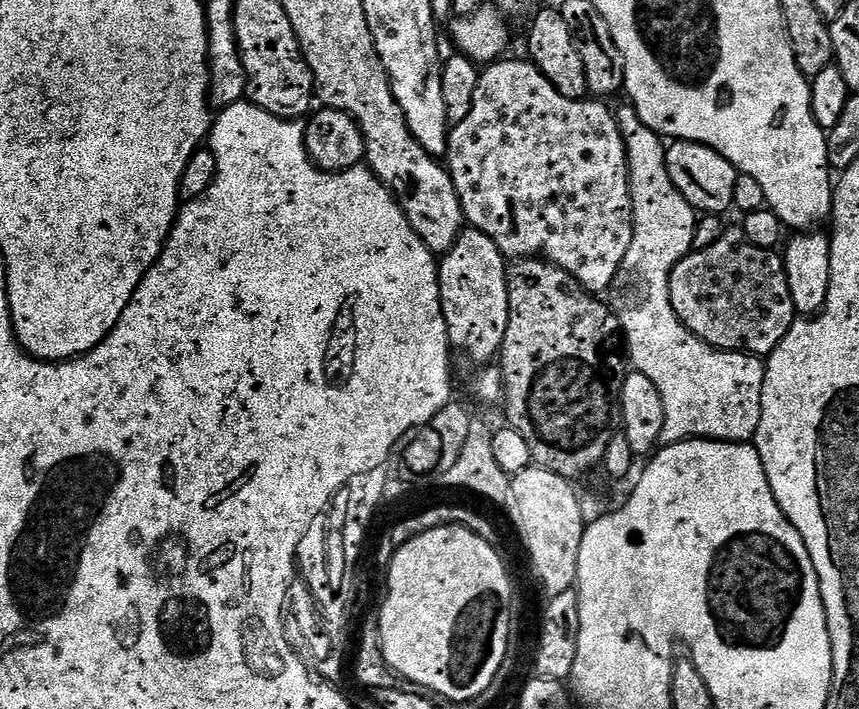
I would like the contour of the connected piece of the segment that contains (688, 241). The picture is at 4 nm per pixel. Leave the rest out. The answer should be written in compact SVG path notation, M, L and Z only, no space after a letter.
M631 106L616 108L616 125L624 137L628 151L628 185L632 195L632 245L628 260L636 265L632 268L632 280L640 291L640 301L629 308L619 309L620 327L624 334L626 356L631 367L646 374L658 390L664 407L664 421L660 431L660 444L677 444L680 440L699 438L702 440L726 440L748 442L755 437L762 418L762 386L764 385L765 361L746 352L721 352L699 340L674 314L670 302L668 283L670 274L679 260L693 251L692 243L696 233L698 213L692 203L674 186L666 166L666 144L660 133L650 130L636 109Z

